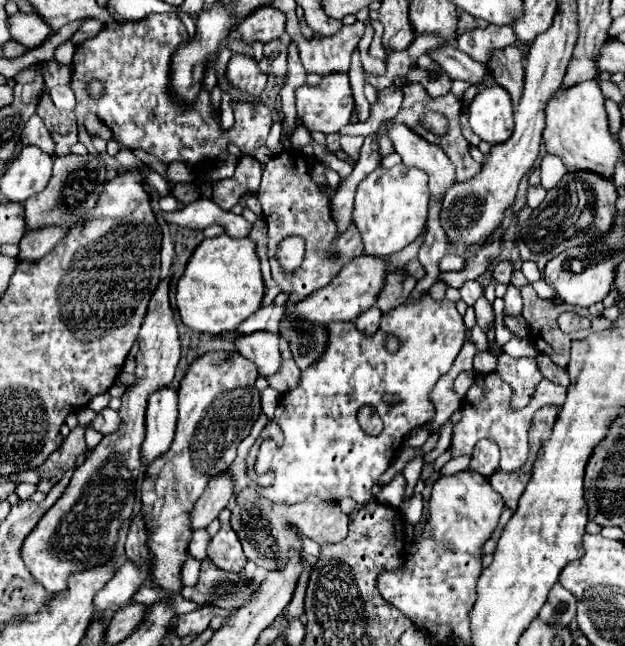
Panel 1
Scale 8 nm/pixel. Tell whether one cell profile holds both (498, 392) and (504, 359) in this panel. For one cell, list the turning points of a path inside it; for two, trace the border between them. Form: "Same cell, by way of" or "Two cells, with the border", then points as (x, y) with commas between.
Two cells, with the border (495, 373), (508, 384), (508, 387), (512, 388), (511, 407), (515, 408), (515, 410), (520, 410)

